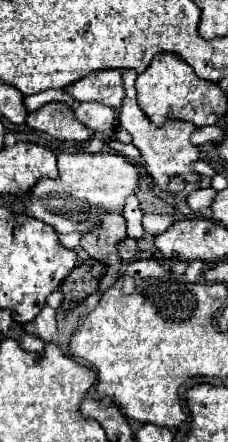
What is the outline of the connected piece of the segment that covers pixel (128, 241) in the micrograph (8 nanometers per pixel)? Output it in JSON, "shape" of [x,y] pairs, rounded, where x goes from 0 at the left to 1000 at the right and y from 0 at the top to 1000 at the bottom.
{"shape":[[[553,536],[518,557],[518,570],[535,588],[579,593],[605,572],[601,543]]]}

